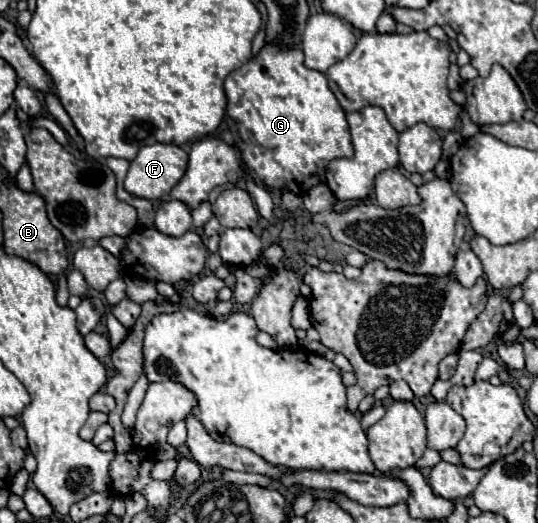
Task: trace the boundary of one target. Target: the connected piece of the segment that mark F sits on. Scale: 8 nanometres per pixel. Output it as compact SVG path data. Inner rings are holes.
M156 143L152 146L144 146L138 156L130 162L130 170L124 180L126 192L138 198L146 200L160 200L164 194L168 194L178 180L184 176L188 164L188 154L180 146L170 146L170 144Z

